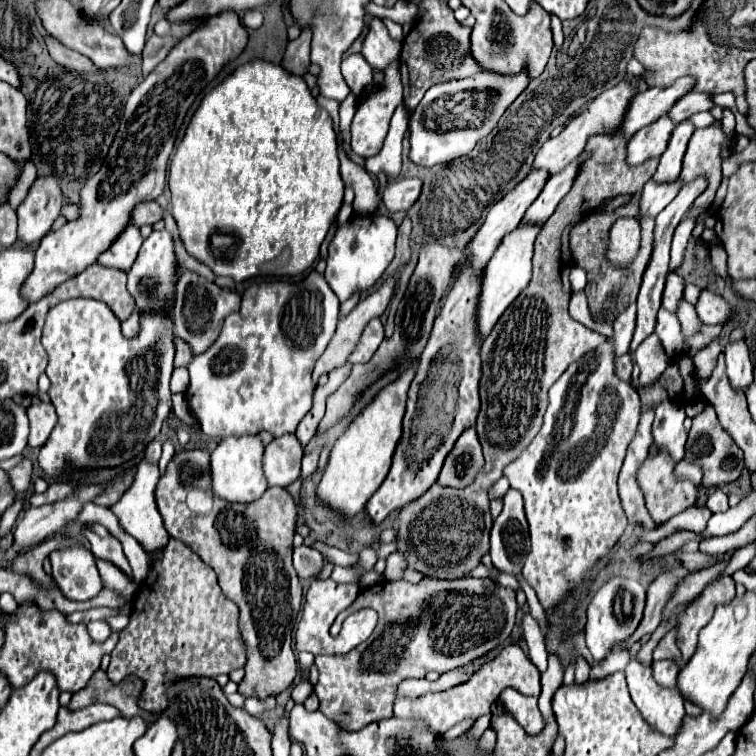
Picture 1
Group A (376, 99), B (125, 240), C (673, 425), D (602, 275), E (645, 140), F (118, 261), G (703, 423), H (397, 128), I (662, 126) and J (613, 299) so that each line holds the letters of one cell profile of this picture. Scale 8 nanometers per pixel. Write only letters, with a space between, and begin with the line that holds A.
A
B F
C
D J
E I
G
H

